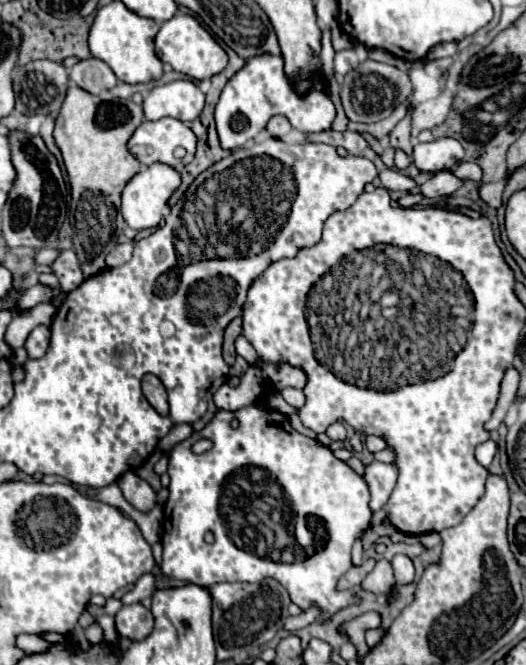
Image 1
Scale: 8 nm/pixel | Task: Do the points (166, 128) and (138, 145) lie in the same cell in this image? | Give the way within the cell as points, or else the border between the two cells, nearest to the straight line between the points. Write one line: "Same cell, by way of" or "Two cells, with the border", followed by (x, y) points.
Same cell, by way of (150, 138)

